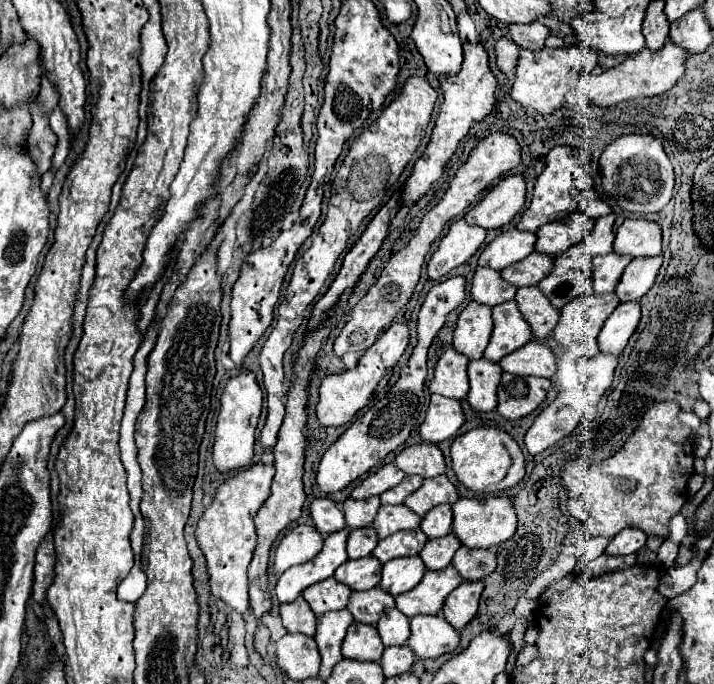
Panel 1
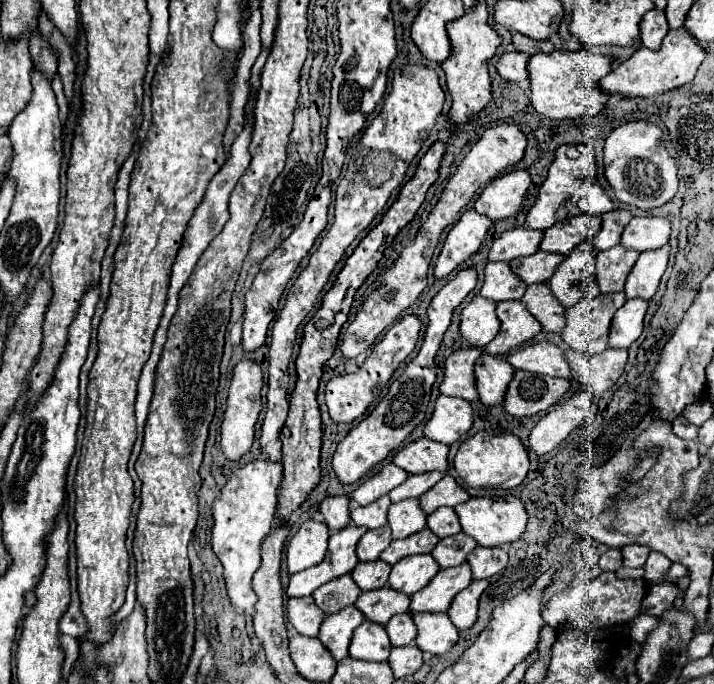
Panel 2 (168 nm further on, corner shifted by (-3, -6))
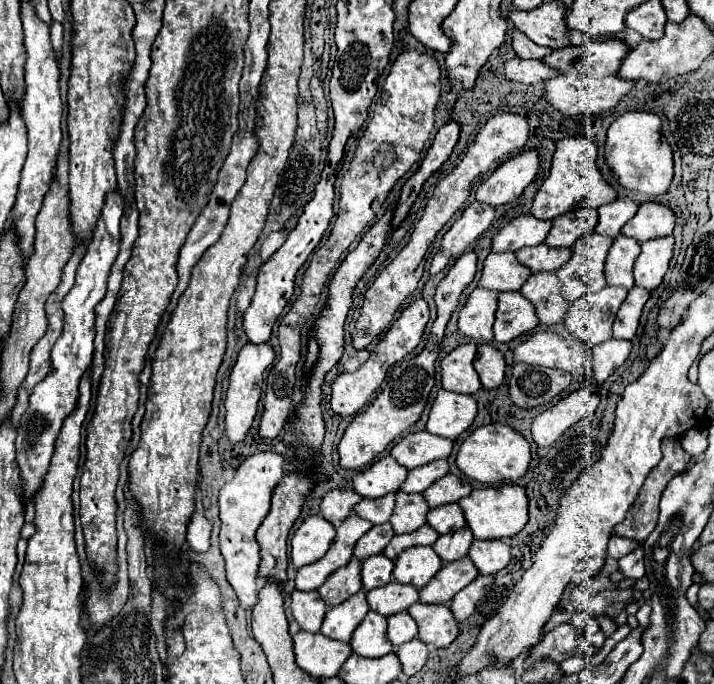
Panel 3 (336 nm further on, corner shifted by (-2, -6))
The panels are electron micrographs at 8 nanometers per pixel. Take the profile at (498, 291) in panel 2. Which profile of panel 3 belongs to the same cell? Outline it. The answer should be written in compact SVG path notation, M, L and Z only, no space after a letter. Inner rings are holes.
M489 253L483 263L479 287L493 291L519 291L529 275L531 271L515 259L515 253Z

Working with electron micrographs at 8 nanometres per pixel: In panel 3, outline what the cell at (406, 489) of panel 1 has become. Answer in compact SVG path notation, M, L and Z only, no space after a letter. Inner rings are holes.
M439 459L435 463L411 469L405 483L401 485L401 489L405 493L423 493L431 483L435 483L437 479L441 479L445 473L449 471L447 467L447 459Z

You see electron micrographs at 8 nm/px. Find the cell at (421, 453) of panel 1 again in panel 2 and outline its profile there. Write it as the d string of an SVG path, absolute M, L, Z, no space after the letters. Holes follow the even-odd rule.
M426 437L410 443L394 455L394 463L400 465L406 473L418 475L428 471L446 473L448 469L448 445L430 441Z

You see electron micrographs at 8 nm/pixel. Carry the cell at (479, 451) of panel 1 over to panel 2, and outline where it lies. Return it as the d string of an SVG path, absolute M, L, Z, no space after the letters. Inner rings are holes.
M478 431L470 439L466 439L456 457L454 457L454 469L456 473L464 479L464 483L472 489L480 487L504 487L512 489L520 485L530 469L528 463L528 453L526 447L520 443L520 439L512 433L502 433L502 435L490 435L486 431Z

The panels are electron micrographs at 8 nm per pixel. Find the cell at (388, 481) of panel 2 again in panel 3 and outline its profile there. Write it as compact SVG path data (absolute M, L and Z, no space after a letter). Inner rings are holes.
M385 455L371 467L353 475L353 489L365 499L375 499L399 491L405 479L407 479L407 469L399 465L391 455Z

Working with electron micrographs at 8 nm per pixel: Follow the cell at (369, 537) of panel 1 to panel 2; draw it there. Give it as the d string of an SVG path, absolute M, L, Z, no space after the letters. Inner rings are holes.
M380 527L380 529L370 529L366 531L360 541L358 541L358 559L360 561L376 561L380 553L390 545L390 527Z

